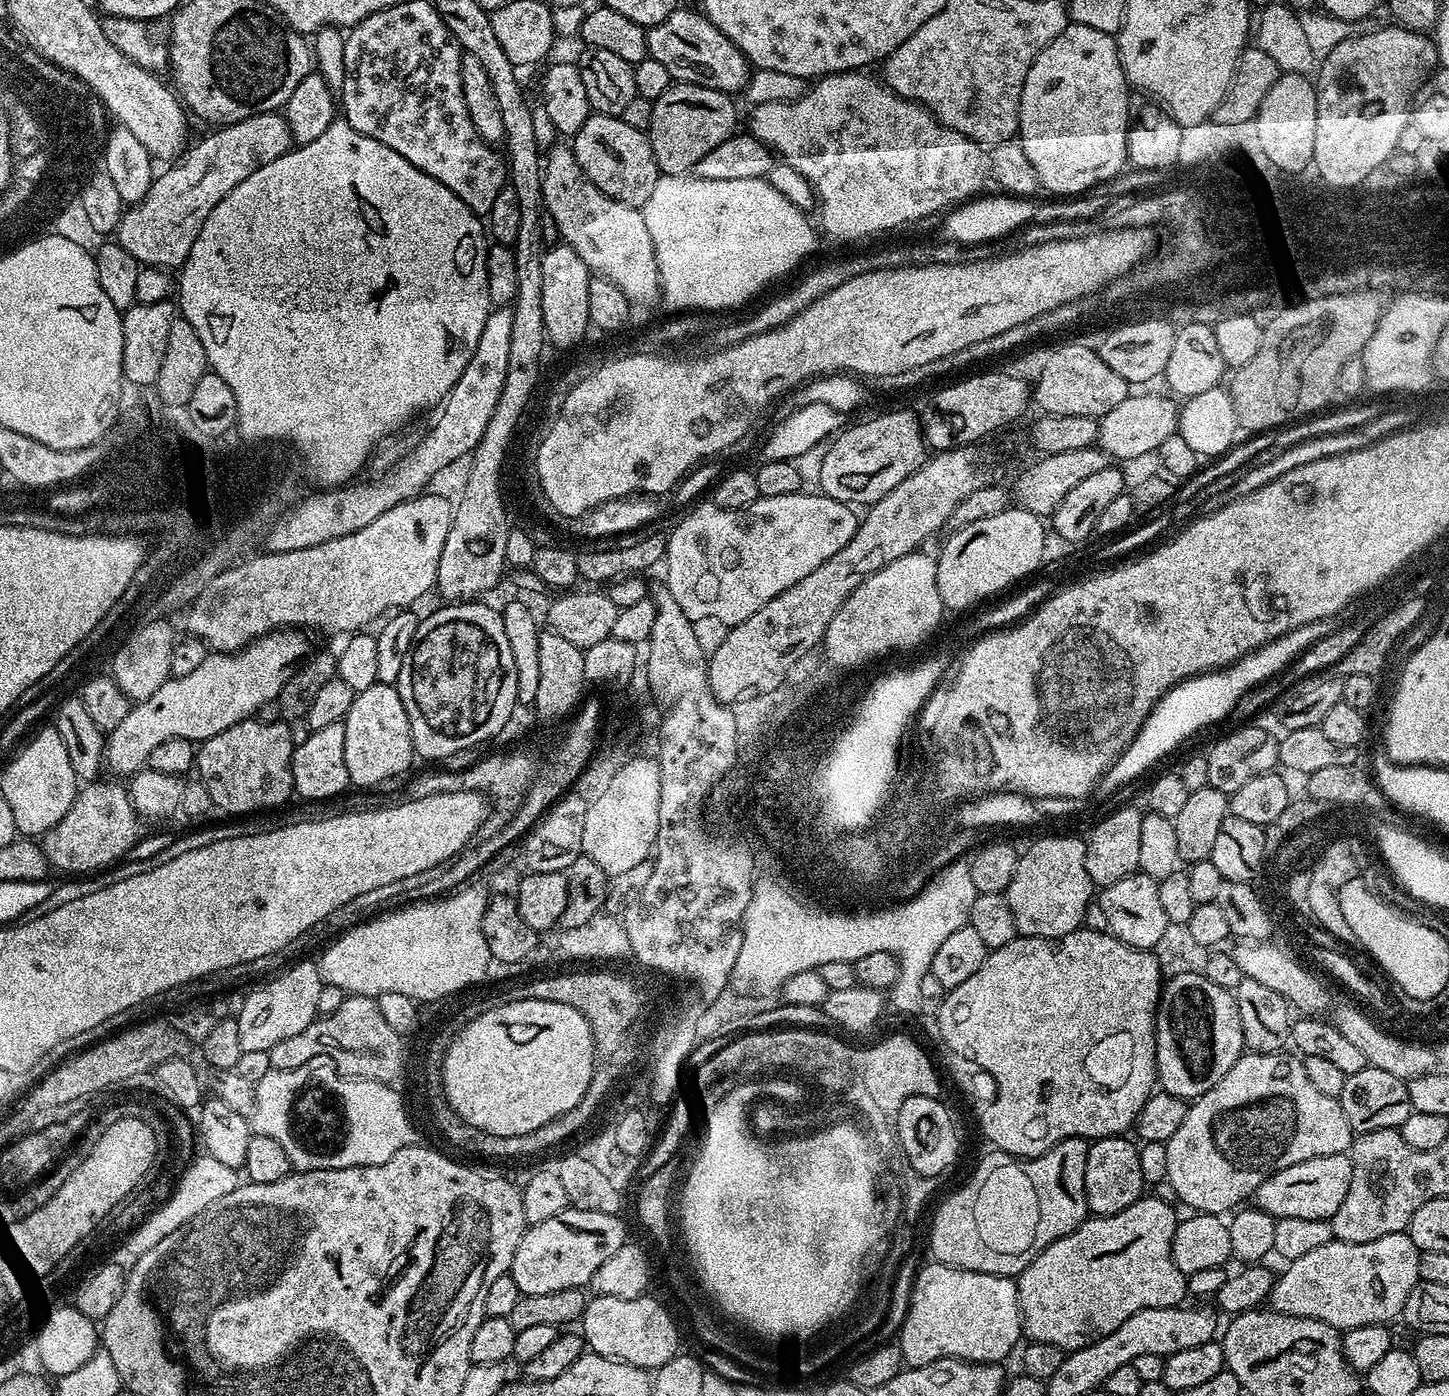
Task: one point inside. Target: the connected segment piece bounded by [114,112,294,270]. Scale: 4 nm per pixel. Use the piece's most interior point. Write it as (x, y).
(159, 231)

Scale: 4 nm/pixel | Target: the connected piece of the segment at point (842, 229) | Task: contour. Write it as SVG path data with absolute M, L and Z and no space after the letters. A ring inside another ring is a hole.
M857 70L854 72L834 72L830 76L821 76L819 79L815 81L816 84L807 89L803 96L799 96L796 100L791 100L790 102L766 102L765 104L757 104L755 107L751 109L752 113L748 116L748 128L747 131L754 138L758 138L762 143L768 145L769 148L772 149L773 153L783 163L789 164L794 170L798 170L798 174L802 174L812 183L812 188L816 192L818 197L818 213L820 212L820 224L819 227L822 229L824 227L824 232L828 236L833 236L836 240L860 240L863 236L872 236L875 232L888 232L891 228L900 228L903 224L912 224L915 220L924 220L927 216L932 216L935 212L938 214L943 213L945 210L951 209L955 205L963 204L963 202L968 201L975 197L977 194L983 193L985 191L984 188L984 176L989 175L990 172L990 160L986 155L985 149L981 147L981 145L977 144L975 140L971 140L970 138L966 138L962 134L958 134L953 128L948 128L945 124L940 123L939 120L936 119L935 116L932 115L931 112L928 111L927 108L922 107L920 104L917 104L915 100L907 100L906 98L902 98L895 92L894 90L890 90L888 85L884 83L883 79L877 78L876 80L872 76L867 76L869 73L864 70Z

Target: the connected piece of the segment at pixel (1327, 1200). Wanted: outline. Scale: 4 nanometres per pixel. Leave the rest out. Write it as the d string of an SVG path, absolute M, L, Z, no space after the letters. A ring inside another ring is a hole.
M1339 1152L1326 1154L1318 1158L1310 1158L1306 1162L1298 1162L1294 1166L1286 1166L1286 1170L1278 1170L1254 1194L1255 1207L1263 1212L1282 1218L1318 1218L1331 1221L1332 1216L1346 1199L1346 1190L1350 1190L1352 1177L1351 1155Z

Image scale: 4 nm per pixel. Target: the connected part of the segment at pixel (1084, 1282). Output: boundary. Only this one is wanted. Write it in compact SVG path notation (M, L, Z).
M1145 1194L1118 1214L1085 1219L1070 1234L1039 1252L1030 1266L1015 1277L1023 1335L1029 1341L1050 1342L1065 1350L1075 1350L1106 1338L1106 1334L1114 1334L1138 1310L1183 1305L1188 1296L1188 1278L1174 1266L1172 1243L1178 1215L1172 1206L1155 1194Z

